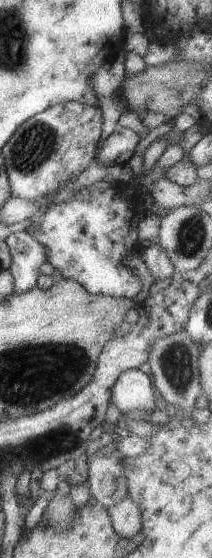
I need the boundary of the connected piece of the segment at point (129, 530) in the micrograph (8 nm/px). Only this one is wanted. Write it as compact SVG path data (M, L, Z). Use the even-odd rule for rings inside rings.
M129 496L108 508L113 529L129 539L141 531L143 518L140 507Z

